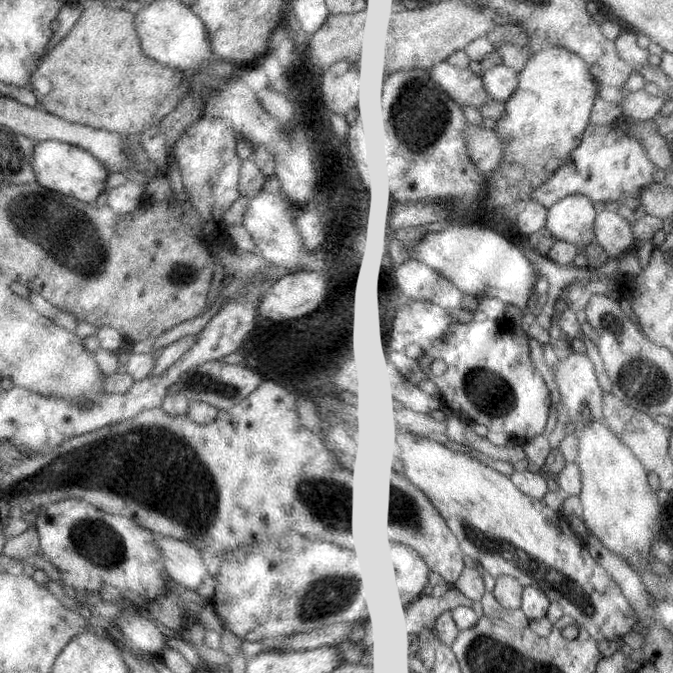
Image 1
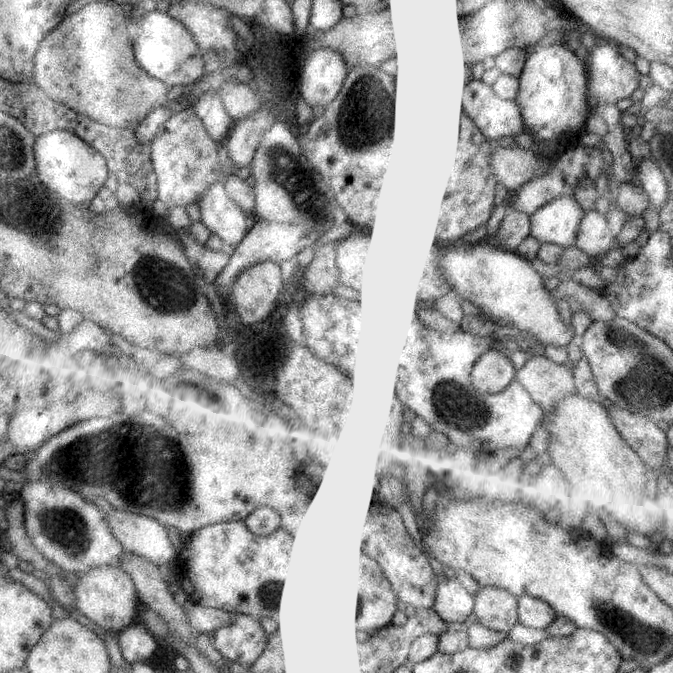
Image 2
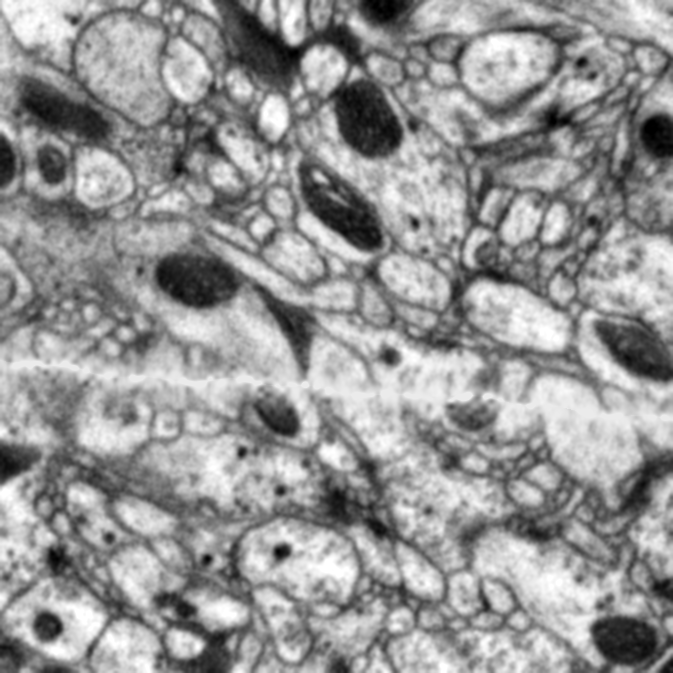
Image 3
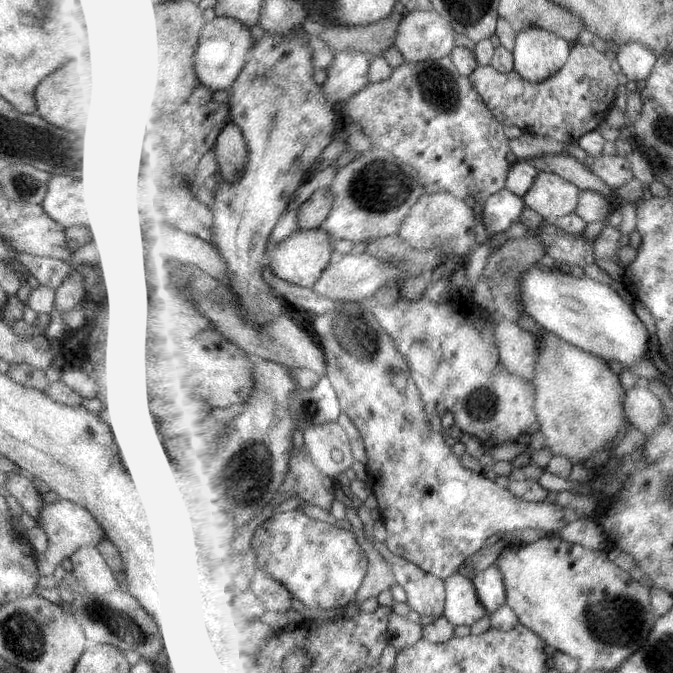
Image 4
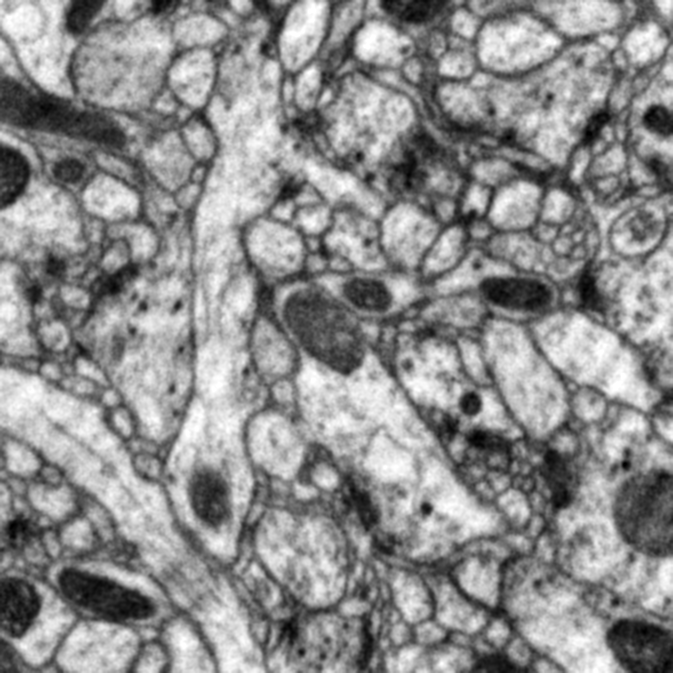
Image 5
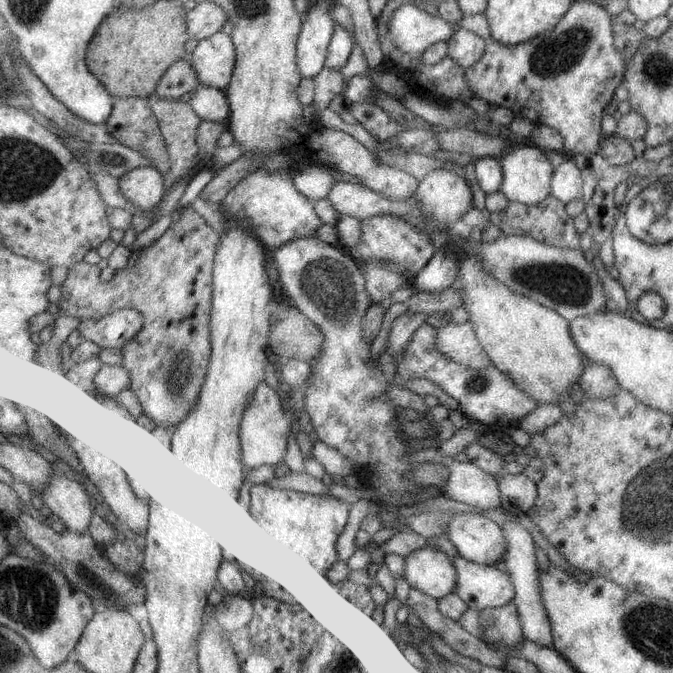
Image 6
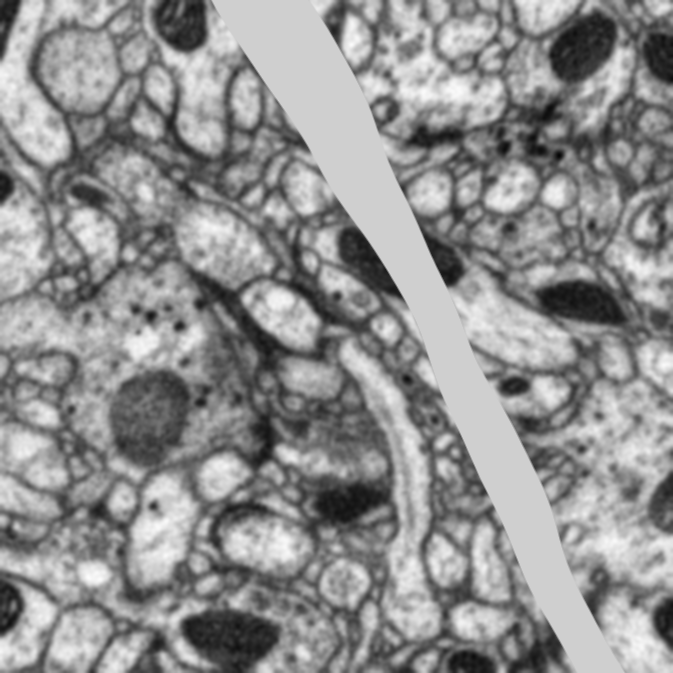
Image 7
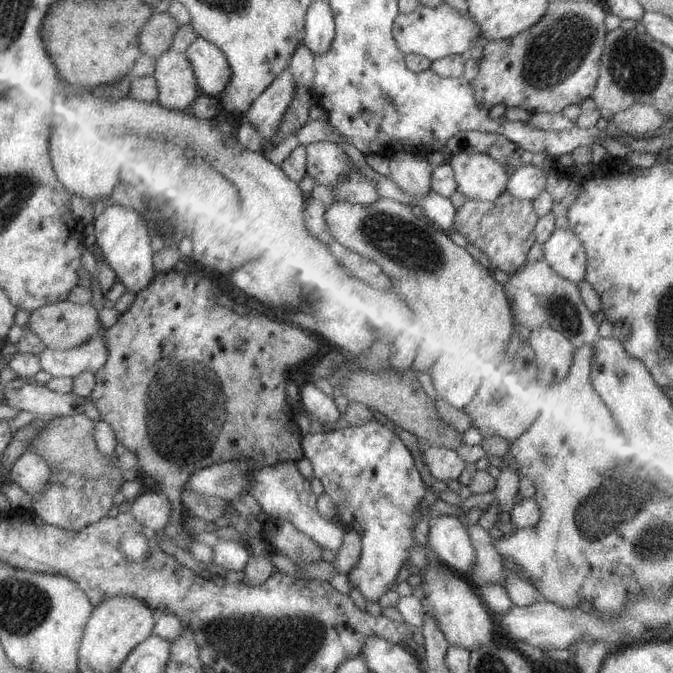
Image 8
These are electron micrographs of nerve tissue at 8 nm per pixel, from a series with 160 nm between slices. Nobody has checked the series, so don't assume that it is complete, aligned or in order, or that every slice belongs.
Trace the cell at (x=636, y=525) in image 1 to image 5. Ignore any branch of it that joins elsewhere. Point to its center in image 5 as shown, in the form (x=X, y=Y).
(x=533, y=391)

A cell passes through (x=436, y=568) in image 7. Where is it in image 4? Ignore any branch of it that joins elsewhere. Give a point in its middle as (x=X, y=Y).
(x=488, y=583)

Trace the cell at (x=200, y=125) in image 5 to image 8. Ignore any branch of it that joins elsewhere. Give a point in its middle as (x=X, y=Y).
(x=180, y=90)

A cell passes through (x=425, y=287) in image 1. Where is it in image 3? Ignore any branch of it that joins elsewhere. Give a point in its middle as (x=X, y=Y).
(x=414, y=281)

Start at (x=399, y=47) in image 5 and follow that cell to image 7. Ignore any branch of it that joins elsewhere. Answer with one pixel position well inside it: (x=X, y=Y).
(x=455, y=38)

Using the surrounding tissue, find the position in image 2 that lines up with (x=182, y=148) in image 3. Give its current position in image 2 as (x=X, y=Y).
(x=160, y=149)

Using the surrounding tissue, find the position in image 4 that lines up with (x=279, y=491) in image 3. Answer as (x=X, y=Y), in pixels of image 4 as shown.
(x=294, y=480)

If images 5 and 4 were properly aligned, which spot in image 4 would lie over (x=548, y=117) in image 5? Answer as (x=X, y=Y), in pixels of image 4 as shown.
(x=561, y=114)

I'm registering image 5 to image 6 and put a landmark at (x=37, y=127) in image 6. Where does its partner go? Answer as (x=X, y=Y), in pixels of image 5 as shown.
(x=11, y=135)

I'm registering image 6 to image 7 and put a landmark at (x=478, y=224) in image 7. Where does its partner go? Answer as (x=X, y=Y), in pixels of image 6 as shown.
(x=494, y=206)

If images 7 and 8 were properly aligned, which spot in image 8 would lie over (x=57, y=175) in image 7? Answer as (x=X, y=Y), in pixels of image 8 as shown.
(x=94, y=173)

